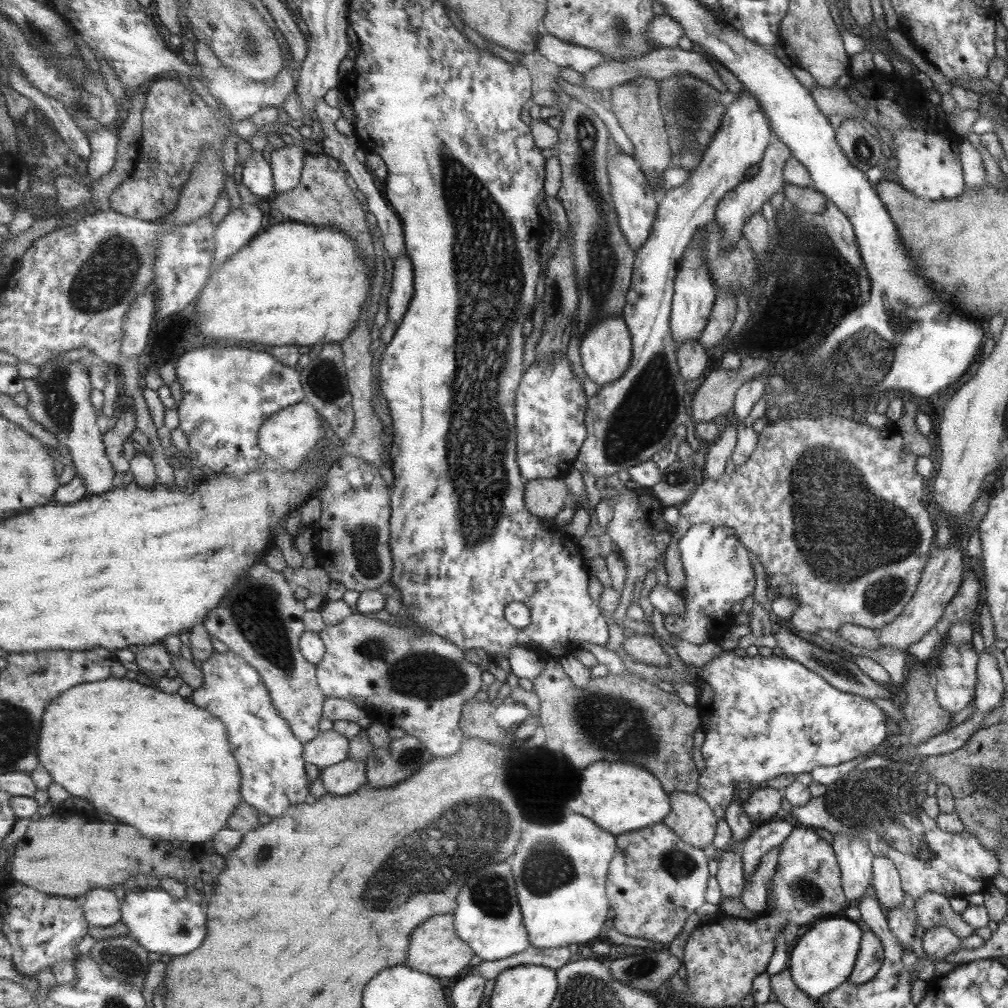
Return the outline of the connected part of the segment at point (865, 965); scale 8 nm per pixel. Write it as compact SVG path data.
M865 929L862 942L859 943L858 959L850 972L848 982L854 985L869 982L881 970L884 955L884 948L879 937Z

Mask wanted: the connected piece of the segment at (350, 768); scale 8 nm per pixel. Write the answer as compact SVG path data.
M347 758L342 763L322 769L321 774L326 793L338 796L355 794L367 785L365 760Z

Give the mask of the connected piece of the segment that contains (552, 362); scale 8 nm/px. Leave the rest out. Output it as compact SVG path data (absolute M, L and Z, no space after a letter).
M549 353L543 356L545 360L539 360L537 364L532 364L523 374L522 382L519 383L517 392L515 395L515 424L518 428L518 463L519 468L522 471L523 478L525 480L533 479L563 479L567 476L569 468L573 466L574 460L578 458L579 446L585 439L585 394L581 390L581 384L577 380L577 376L573 374L573 370L570 368L570 361L566 360L566 356L559 353Z

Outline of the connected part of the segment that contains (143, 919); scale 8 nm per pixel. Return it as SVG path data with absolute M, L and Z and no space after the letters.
M145 887L140 891L126 892L122 900L122 922L130 929L130 935L149 952L183 956L197 950L207 936L207 912L193 900L171 896L161 887Z

